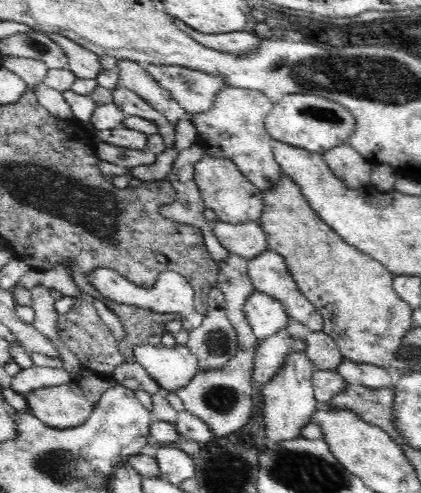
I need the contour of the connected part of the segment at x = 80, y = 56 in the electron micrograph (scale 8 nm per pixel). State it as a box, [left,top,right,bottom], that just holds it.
[44,32,102,79]

